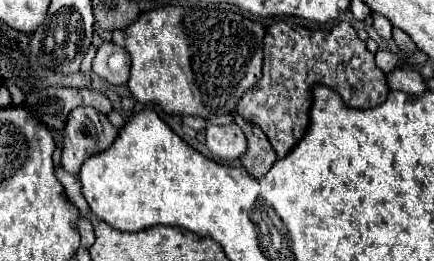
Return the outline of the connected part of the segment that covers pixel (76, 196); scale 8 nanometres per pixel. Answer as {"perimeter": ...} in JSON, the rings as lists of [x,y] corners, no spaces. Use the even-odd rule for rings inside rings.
{"perimeter":[[[62,166],[55,167],[55,175],[65,188],[67,197],[77,206],[80,215],[86,217],[90,210],[86,200],[82,196],[81,185],[77,177],[65,172]]]}

